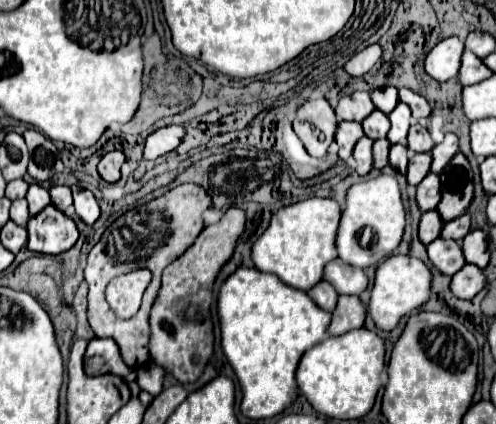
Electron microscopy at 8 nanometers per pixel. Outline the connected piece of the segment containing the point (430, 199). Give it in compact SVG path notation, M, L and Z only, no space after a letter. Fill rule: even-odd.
M428 173L416 187L416 203L420 211L430 211L436 209L438 201L440 201L440 177Z

